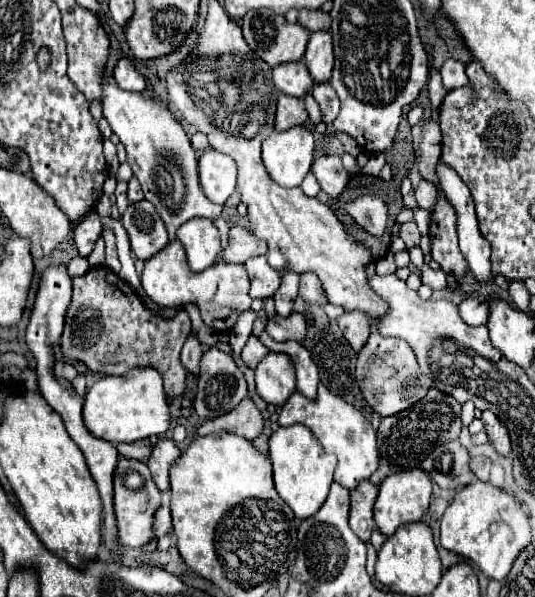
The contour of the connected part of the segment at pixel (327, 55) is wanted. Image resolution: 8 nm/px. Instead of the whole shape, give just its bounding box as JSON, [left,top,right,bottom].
[304,32,334,84]

